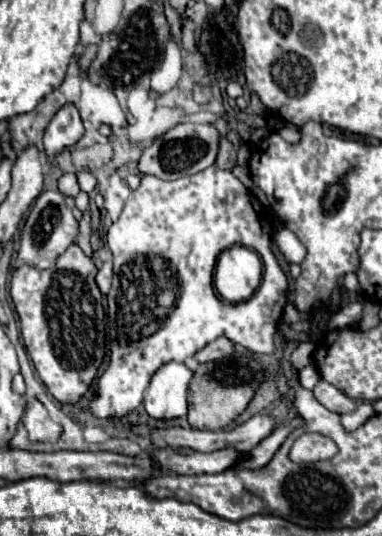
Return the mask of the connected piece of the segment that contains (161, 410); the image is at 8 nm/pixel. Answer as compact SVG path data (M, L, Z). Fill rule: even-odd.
M166 363L154 373L146 393L144 409L152 419L176 419L186 415L186 389L192 371L182 363Z

